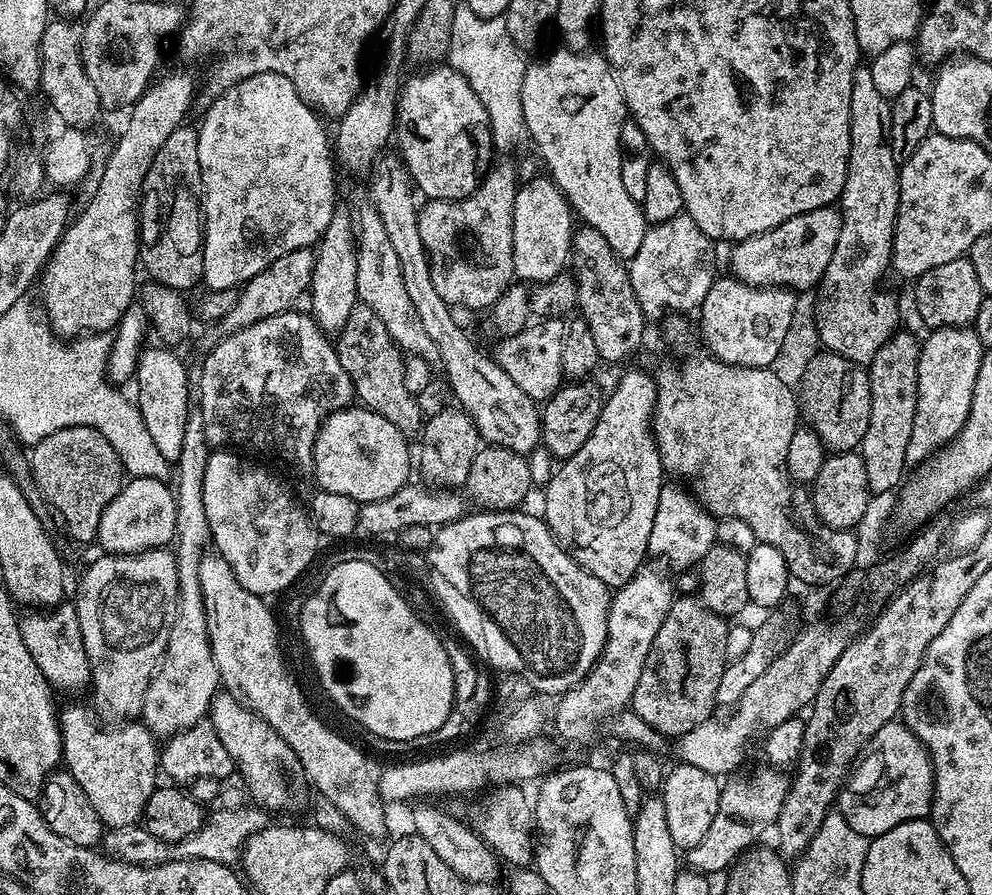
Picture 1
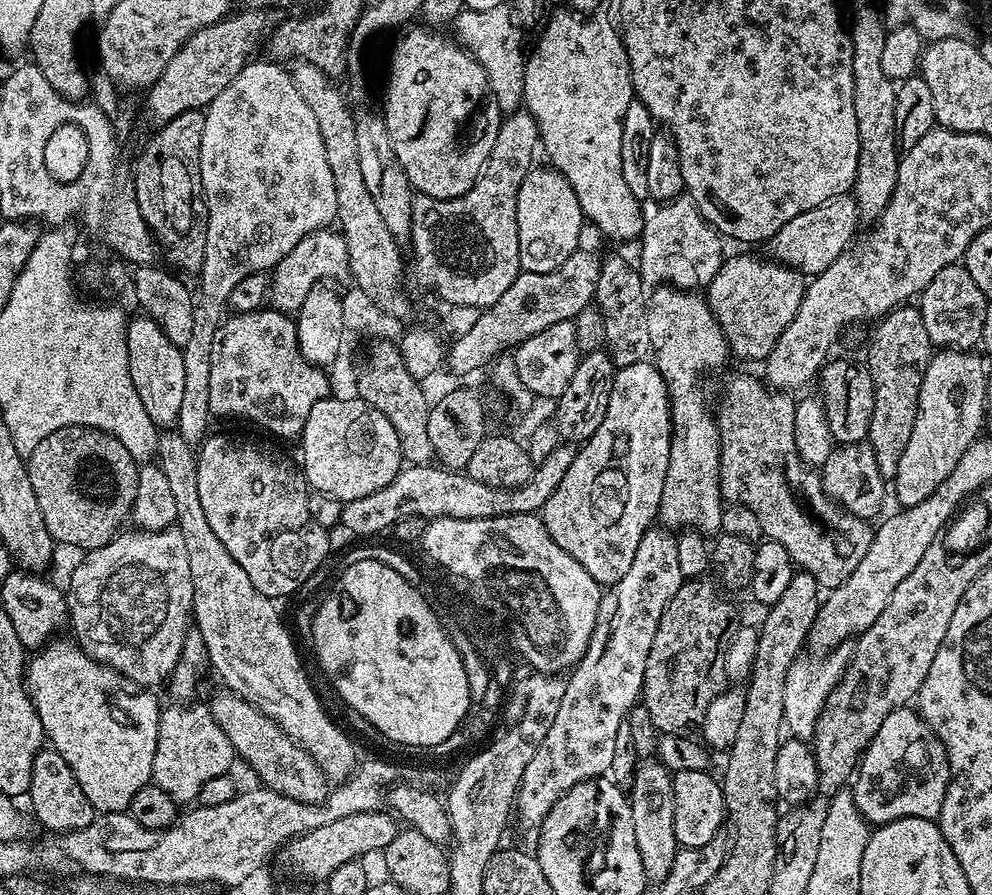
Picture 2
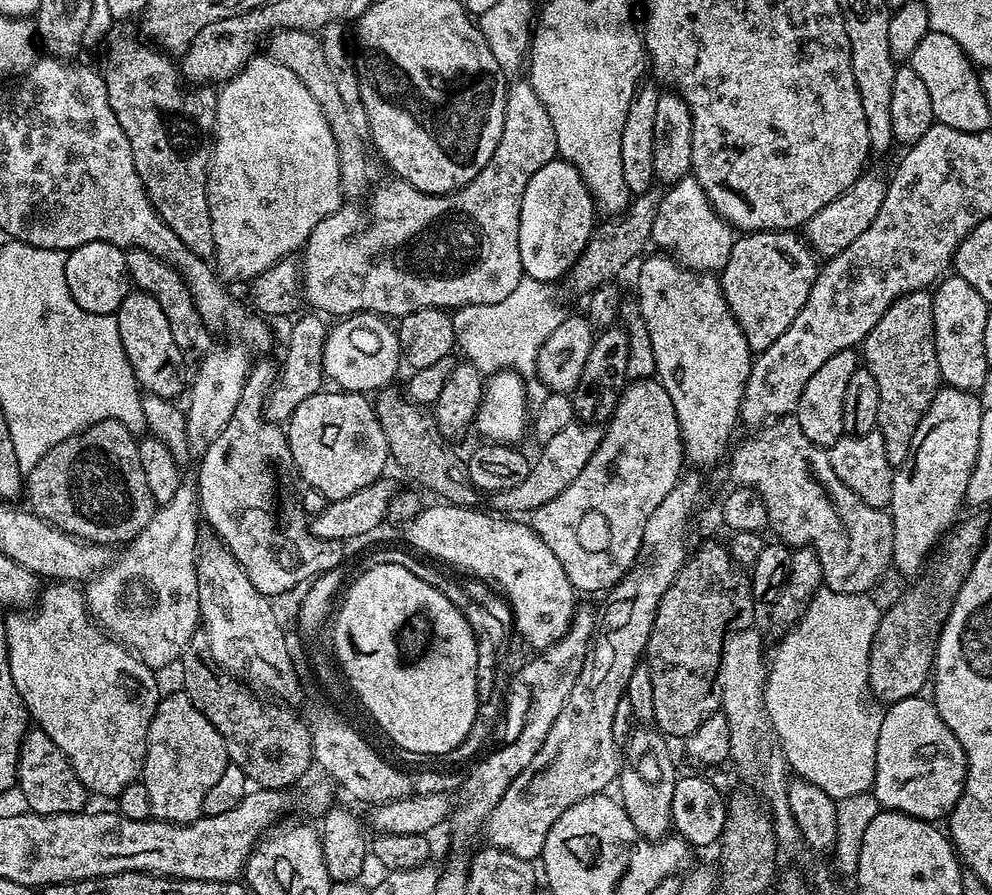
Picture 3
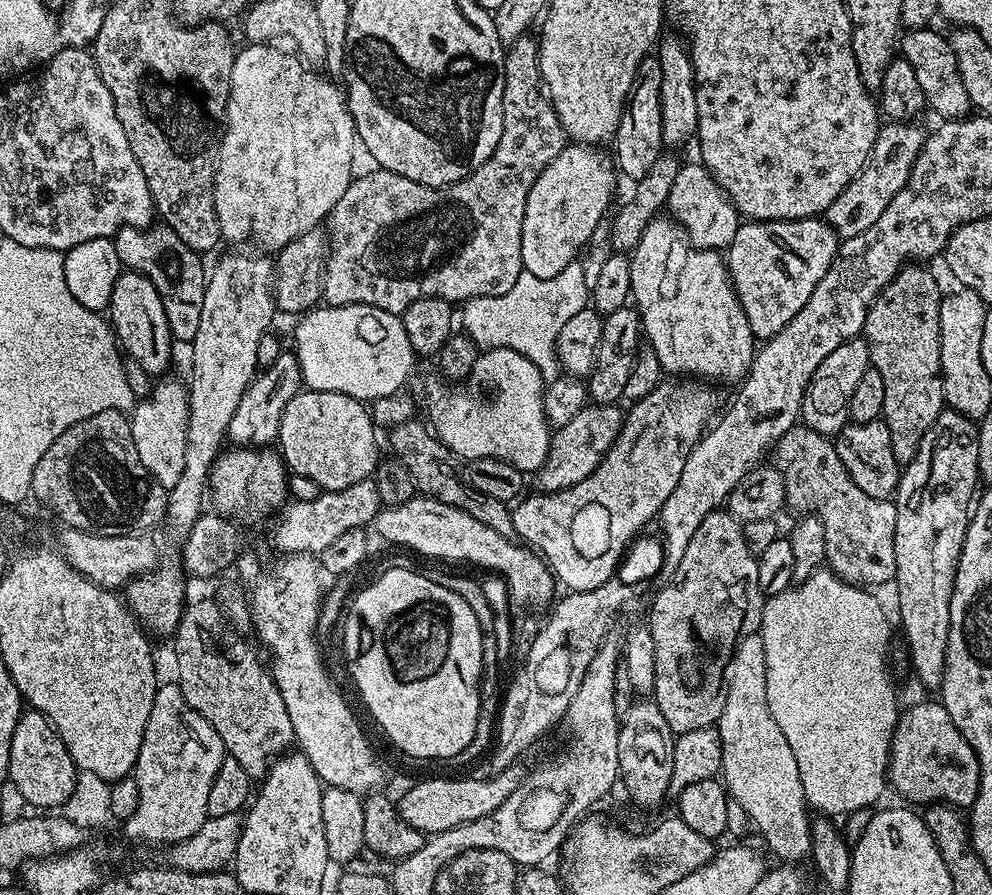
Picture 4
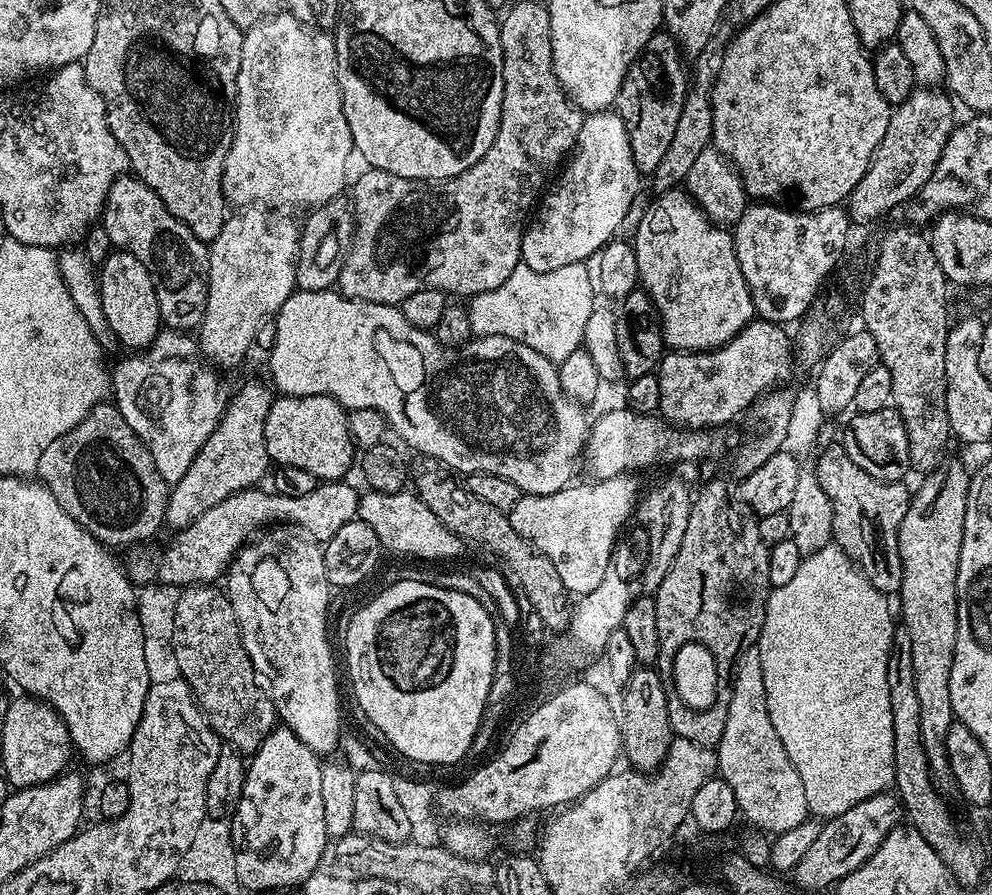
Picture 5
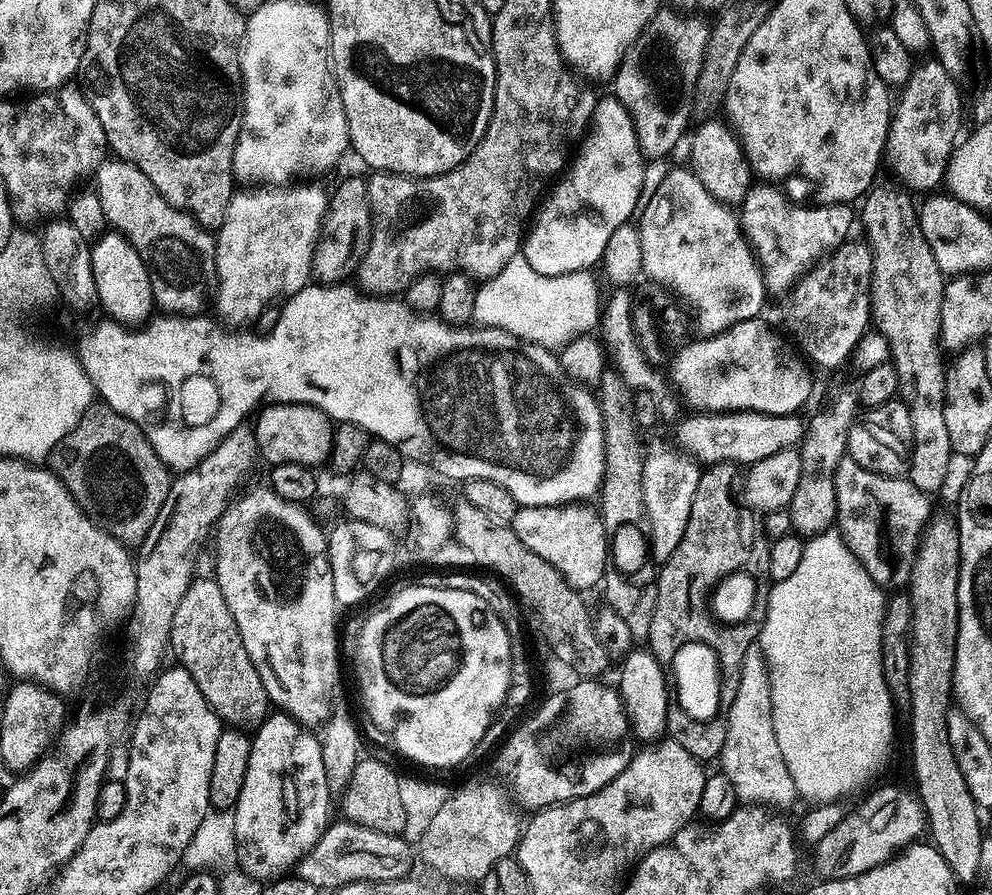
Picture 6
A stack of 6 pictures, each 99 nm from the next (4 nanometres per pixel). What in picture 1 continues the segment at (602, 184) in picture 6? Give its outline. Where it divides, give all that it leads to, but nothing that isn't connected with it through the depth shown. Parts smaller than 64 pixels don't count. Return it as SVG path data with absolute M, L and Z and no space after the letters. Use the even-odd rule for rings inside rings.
M551 178L523 181L514 198L514 276L517 281L541 284L565 271L572 251L574 209Z

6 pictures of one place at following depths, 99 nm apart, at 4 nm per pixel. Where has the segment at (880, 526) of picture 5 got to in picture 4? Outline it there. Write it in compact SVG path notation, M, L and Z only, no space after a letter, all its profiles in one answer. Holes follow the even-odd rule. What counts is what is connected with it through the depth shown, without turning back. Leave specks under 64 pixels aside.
M797 426L791 428L774 445L776 460L774 467L784 476L786 482L786 504L796 514L815 514L826 530L826 554L824 559L830 571L845 580L847 584L872 586L868 584L884 584L896 574L894 562L894 534L896 533L896 506L891 499L879 500L870 498L870 494L858 490L854 486L854 478L842 466L842 458L838 458L835 443L829 437L816 433L812 428Z

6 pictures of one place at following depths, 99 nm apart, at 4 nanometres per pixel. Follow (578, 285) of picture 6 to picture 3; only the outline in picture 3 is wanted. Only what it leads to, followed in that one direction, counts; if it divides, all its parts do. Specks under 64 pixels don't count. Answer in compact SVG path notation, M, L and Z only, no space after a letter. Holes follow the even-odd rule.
M525 278L514 286L507 298L502 298L502 302L467 304L451 313L456 348L464 351L463 359L482 374L507 370L528 378L524 388L528 391L528 407L532 410L542 406L550 394L539 378L532 378L536 376L538 350L542 342L562 326L566 315L556 287L552 282Z

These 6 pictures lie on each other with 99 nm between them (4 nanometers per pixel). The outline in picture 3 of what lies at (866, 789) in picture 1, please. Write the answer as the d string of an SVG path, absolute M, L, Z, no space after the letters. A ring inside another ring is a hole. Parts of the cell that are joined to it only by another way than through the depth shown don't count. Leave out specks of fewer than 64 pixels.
M923 695L902 698L898 702L887 705L883 713L882 726L878 730L876 773L870 789L871 793L876 796L881 809L901 812L929 822L943 821L958 802L968 773L966 754L958 738L954 738L950 726L942 722L935 703Z

